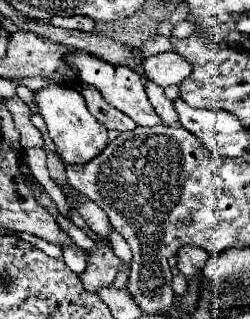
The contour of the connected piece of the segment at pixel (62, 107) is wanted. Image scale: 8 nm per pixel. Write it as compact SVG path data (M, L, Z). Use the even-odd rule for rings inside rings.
M51 85L39 89L33 101L37 103L39 115L45 119L49 135L53 135L53 142L65 163L87 163L107 145L107 129L95 123L95 117L87 111L79 91L65 85Z

